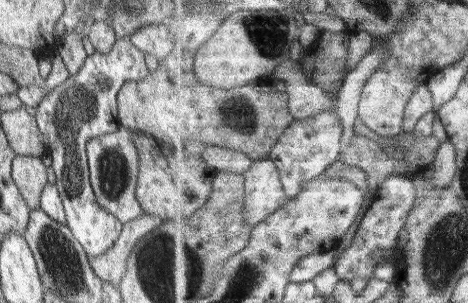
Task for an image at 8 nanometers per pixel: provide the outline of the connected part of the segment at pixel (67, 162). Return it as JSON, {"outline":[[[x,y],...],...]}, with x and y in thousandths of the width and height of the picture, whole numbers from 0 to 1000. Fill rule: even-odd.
{"outline":[[[252,129],[235,175],[203,172],[186,185],[175,228],[162,248],[147,248],[147,261],[124,290],[107,297],[79,353],[75,389],[113,521],[118,611],[135,667],[141,743],[186,842],[218,845],[250,799],[263,739],[205,660],[190,601],[184,472],[197,452],[254,426],[252,304],[267,277],[316,254],[323,228],[325,205],[312,178],[282,149],[278,132]]]}

